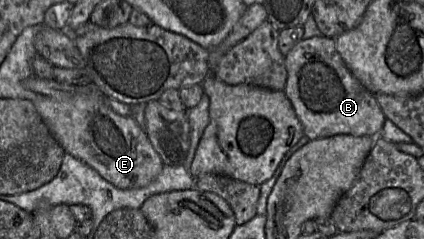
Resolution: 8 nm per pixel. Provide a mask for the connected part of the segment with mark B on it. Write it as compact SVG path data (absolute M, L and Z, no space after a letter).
M316 36L302 39L285 55L287 81L284 93L303 126L304 136L310 140L339 134L378 137L386 121L376 96L368 91L351 73L336 50L335 38Z

